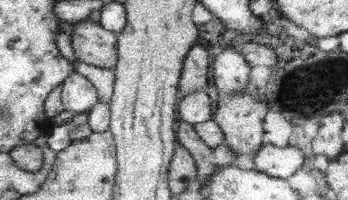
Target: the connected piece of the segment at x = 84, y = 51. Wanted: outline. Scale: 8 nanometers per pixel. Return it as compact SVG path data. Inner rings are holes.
M83 19L74 23L72 48L76 59L105 69L114 68L119 60L118 33L107 30L100 21Z

